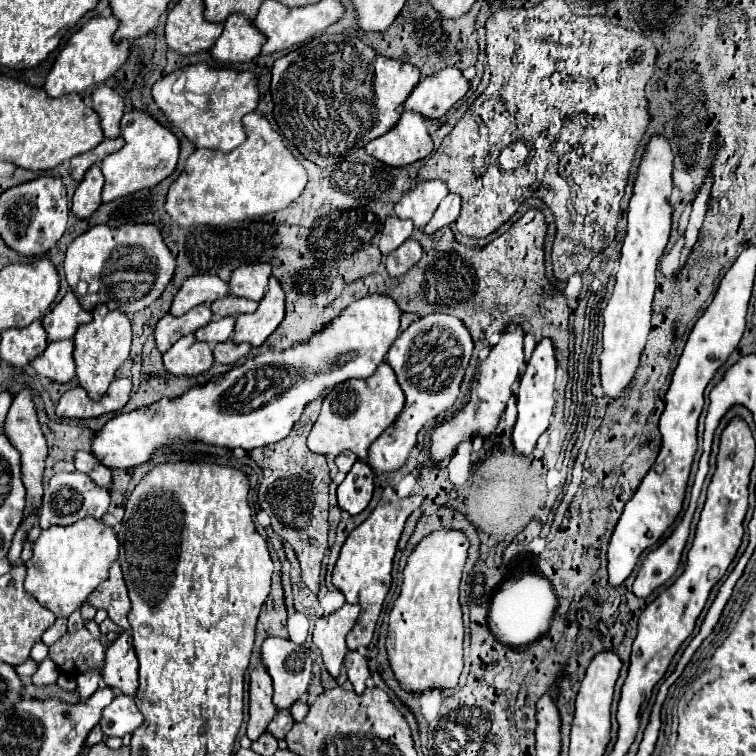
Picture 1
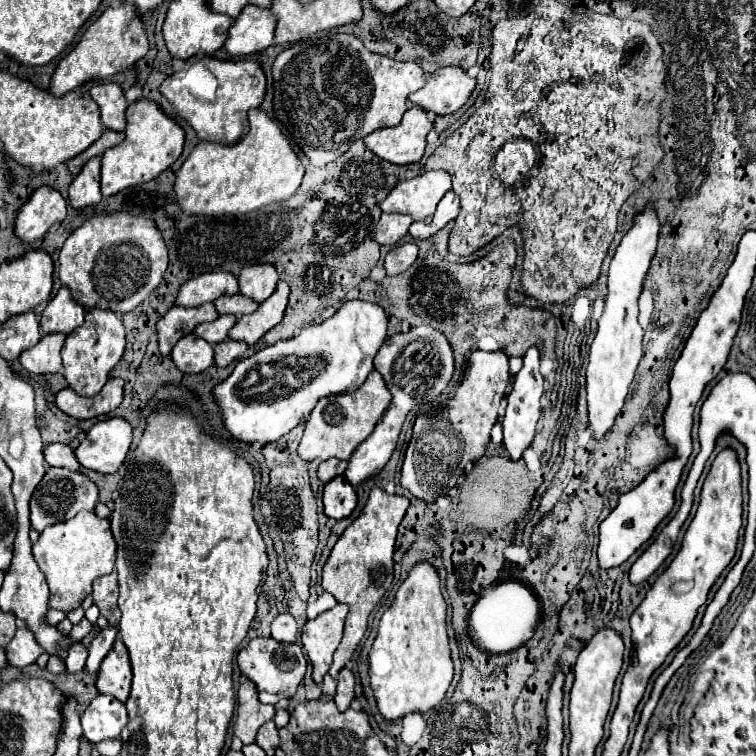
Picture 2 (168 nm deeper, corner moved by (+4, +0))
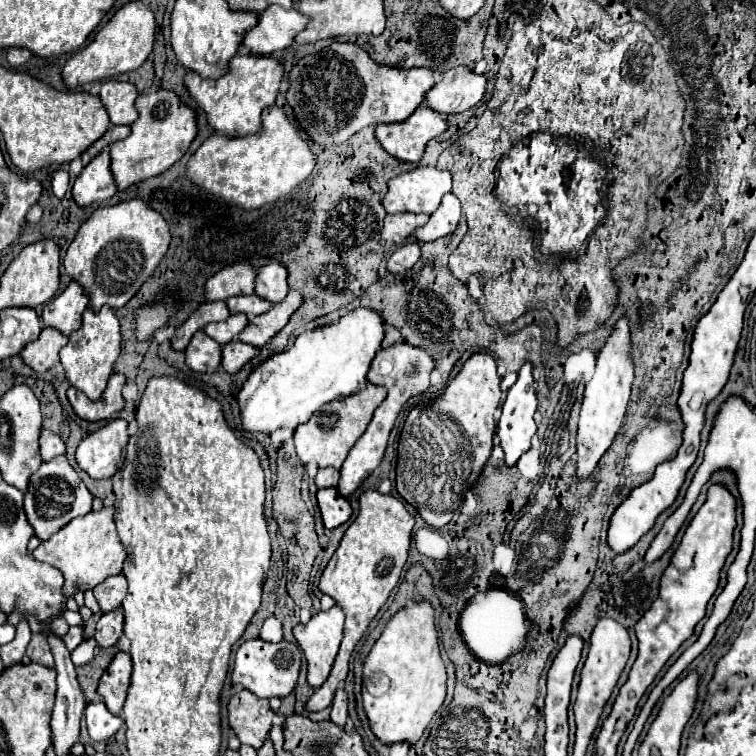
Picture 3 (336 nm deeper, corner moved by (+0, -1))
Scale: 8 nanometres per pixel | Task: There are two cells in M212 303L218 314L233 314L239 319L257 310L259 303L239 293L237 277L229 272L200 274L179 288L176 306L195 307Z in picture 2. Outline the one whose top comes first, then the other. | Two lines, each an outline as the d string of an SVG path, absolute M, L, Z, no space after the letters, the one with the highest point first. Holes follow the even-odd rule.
M213 271L200 274L182 284L179 288L176 306L195 307L213 303L216 298L239 293L237 277L229 272Z
M241 293L221 296L216 298L212 304L218 314L233 314L237 319L251 314L259 307L259 303L256 300L250 300L248 296Z

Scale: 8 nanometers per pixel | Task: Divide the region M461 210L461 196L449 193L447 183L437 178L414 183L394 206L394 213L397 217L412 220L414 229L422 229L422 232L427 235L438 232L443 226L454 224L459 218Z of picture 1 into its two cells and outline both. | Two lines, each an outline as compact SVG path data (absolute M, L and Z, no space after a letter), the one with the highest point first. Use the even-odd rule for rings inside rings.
M433 178L416 182L397 201L394 213L399 218L412 220L414 229L422 229L447 194L450 193L443 180Z
M450 193L441 200L435 215L431 217L429 223L422 228L422 232L431 235L438 232L443 226L450 226L457 221L462 210L462 198L459 194Z

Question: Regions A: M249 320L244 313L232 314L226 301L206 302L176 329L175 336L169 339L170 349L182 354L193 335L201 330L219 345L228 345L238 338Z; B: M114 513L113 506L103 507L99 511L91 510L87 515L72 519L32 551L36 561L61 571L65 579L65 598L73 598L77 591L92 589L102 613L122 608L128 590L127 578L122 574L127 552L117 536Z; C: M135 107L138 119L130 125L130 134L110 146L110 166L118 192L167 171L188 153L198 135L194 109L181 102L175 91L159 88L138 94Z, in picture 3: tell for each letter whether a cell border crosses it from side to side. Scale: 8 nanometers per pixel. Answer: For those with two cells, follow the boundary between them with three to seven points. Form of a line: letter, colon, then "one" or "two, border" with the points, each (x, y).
A: two, border (231, 313), (225, 320), (209, 322), (201, 329)
B: two, border (121, 574), (108, 576), (92, 589)
C: one

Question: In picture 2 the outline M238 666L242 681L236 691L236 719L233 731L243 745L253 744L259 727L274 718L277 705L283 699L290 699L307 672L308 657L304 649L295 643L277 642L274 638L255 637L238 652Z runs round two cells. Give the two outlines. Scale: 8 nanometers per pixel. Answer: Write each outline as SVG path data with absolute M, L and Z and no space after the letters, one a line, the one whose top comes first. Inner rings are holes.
M255 637L238 652L236 658L243 678L247 677L254 682L259 700L265 705L277 705L283 699L290 699L303 682L308 668L304 649L295 643L277 642L270 637Z
M244 677L236 691L235 713L237 714L233 727L235 737L242 740L243 745L248 745L255 742L259 727L274 718L276 709L274 705L262 704L254 682Z

